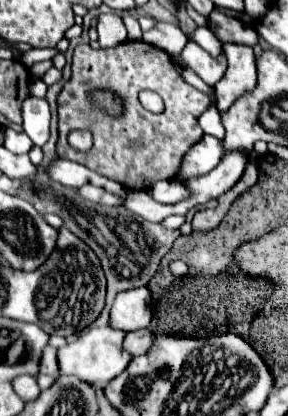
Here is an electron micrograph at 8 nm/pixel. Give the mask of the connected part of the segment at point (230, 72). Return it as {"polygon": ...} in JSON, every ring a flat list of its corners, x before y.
{"polygon":[[223,44,229,60,229,68,215,84,215,94,217,94,217,110,227,112,233,102,245,94,247,90,253,90,257,84,257,70,255,70,255,56,251,46,243,44]]}

